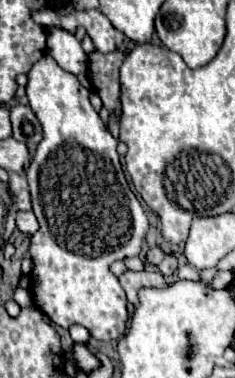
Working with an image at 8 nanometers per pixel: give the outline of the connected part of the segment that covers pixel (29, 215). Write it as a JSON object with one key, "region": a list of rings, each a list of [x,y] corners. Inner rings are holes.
{"region":[[[16,212],[16,226],[20,232],[32,236],[38,230],[38,222],[34,212]]]}

